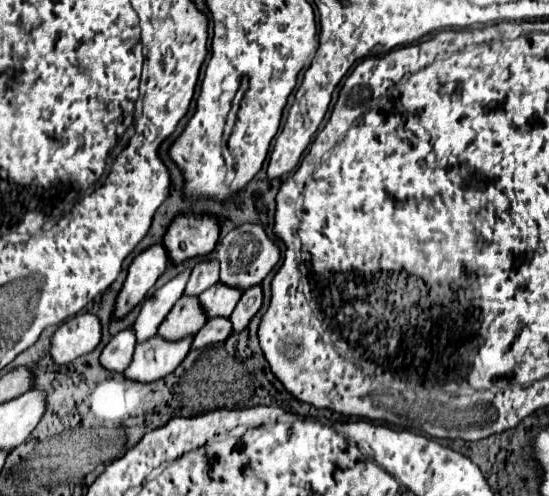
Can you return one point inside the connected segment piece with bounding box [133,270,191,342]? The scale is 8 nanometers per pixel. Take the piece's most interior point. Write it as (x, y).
(155, 308)

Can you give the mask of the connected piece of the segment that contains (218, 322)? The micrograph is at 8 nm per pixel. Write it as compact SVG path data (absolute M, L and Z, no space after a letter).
M215 316L215 318L207 320L207 324L195 334L193 348L203 348L203 346L215 344L215 342L223 342L231 334L233 334L231 320L229 318L223 318L223 316Z

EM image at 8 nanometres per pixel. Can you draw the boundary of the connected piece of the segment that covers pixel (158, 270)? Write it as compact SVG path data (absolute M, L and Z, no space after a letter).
M157 242L149 248L145 248L129 266L127 280L123 284L123 290L117 296L117 306L115 306L115 316L123 318L135 304L143 300L147 290L157 282L157 278L163 274L167 266L169 254L167 248Z

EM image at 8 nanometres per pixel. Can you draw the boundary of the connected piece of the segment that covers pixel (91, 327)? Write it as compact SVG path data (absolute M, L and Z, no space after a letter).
M77 314L53 334L51 356L57 364L69 364L75 358L93 352L101 342L101 322L95 314Z

